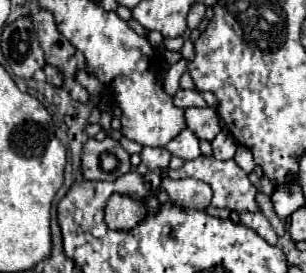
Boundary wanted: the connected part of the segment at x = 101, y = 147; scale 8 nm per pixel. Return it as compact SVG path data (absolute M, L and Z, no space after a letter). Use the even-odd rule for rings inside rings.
M111 137L103 141L89 139L83 145L83 177L93 181L115 181L131 171L129 153Z

